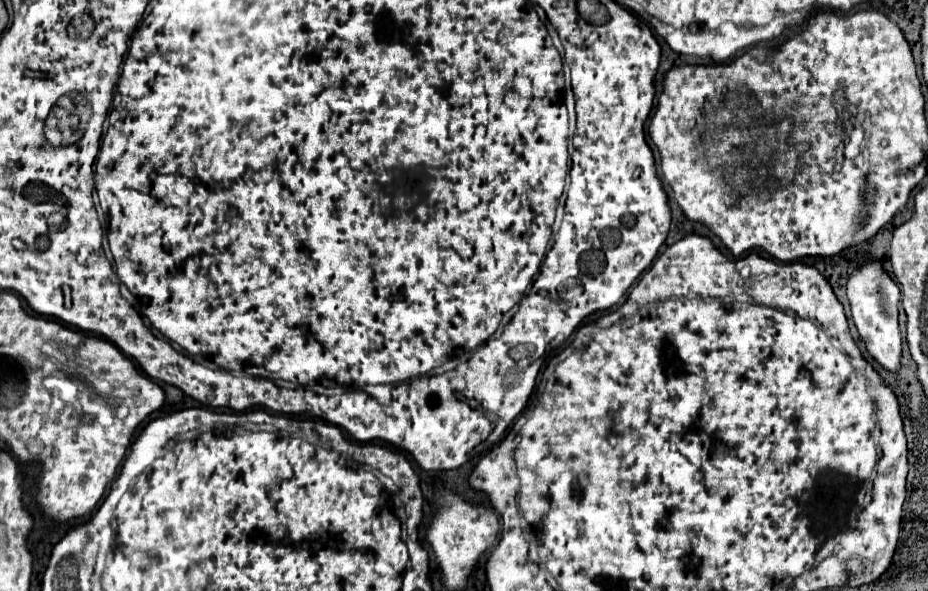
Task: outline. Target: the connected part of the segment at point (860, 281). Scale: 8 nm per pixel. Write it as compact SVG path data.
M867 263L859 267L847 283L847 297L851 303L853 323L867 347L867 353L887 371L897 373L901 367L901 333L897 323L897 303L901 299L897 283L883 271L881 263Z

